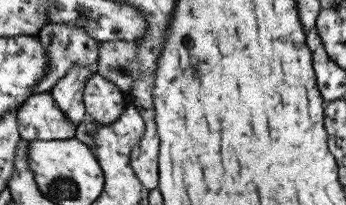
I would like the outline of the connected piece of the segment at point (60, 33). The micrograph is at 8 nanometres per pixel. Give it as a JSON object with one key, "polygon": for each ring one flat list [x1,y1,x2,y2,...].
{"polygon":[[46,23,36,34,37,39,47,50,46,75,34,87,33,93,50,92,58,80,66,76,74,66,84,68,95,67,99,57,99,41,94,40,83,28,75,27,72,23]]}

